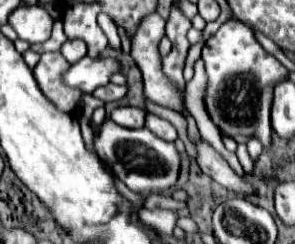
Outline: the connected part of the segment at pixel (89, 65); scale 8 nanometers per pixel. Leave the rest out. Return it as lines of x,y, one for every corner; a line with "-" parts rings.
81,58
79,62
71,64
69,70
63,74
63,84
69,88
79,88
81,92
93,92
95,88
109,82
109,76
119,72
119,62
111,58

